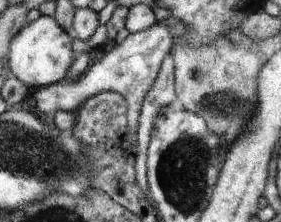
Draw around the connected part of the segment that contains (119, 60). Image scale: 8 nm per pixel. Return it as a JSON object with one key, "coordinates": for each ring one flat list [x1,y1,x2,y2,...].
{"coordinates":[[158,20,150,28,146,30,130,33,129,36,121,44,117,44,110,52,106,53,104,58,98,60,96,64,90,67,88,72,82,74,77,81,63,82,62,84,51,84,42,88,37,88,34,94,36,100,36,110,42,117,45,112,58,111,78,111,81,102,89,99,90,96,98,94,100,91,112,91,115,94,125,98,129,116,127,118,128,134,130,139,137,142,137,124,141,111,142,99,146,96,146,92,154,83,159,73,160,65,164,57,169,54,171,45,175,39,170,34,170,29,166,23]]}

